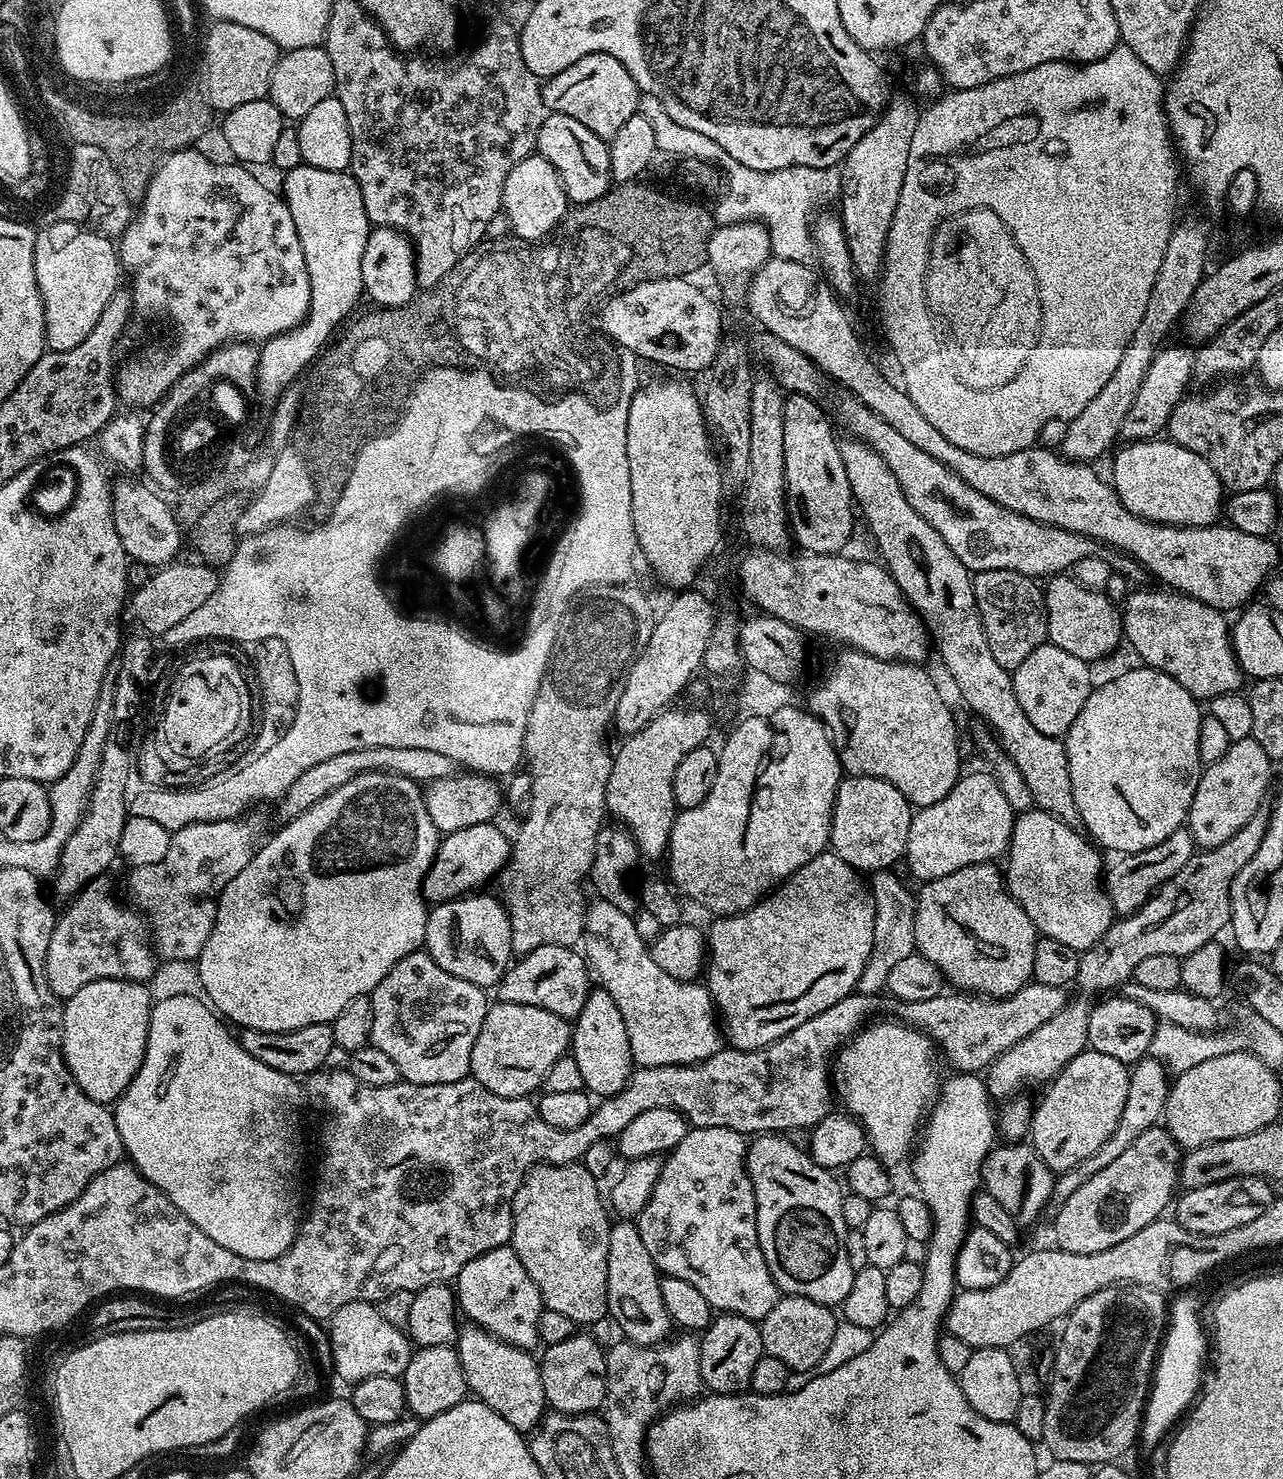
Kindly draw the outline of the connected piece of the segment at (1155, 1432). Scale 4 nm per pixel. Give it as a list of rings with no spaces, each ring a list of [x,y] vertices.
[[[1181,1293],[1169,1305],[1169,1319],[1165,1336],[1161,1341],[1160,1353],[1157,1356],[1156,1368],[1153,1372],[1152,1387],[1149,1388],[1148,1400],[1140,1424],[1138,1446],[1146,1454],[1163,1443],[1164,1439],[1162,1438],[1169,1435],[1169,1432],[1199,1395],[1204,1376],[1202,1364],[1204,1362],[1205,1365],[1207,1357],[1206,1336],[1198,1314],[1200,1302],[1192,1294],[1194,1293]]]

